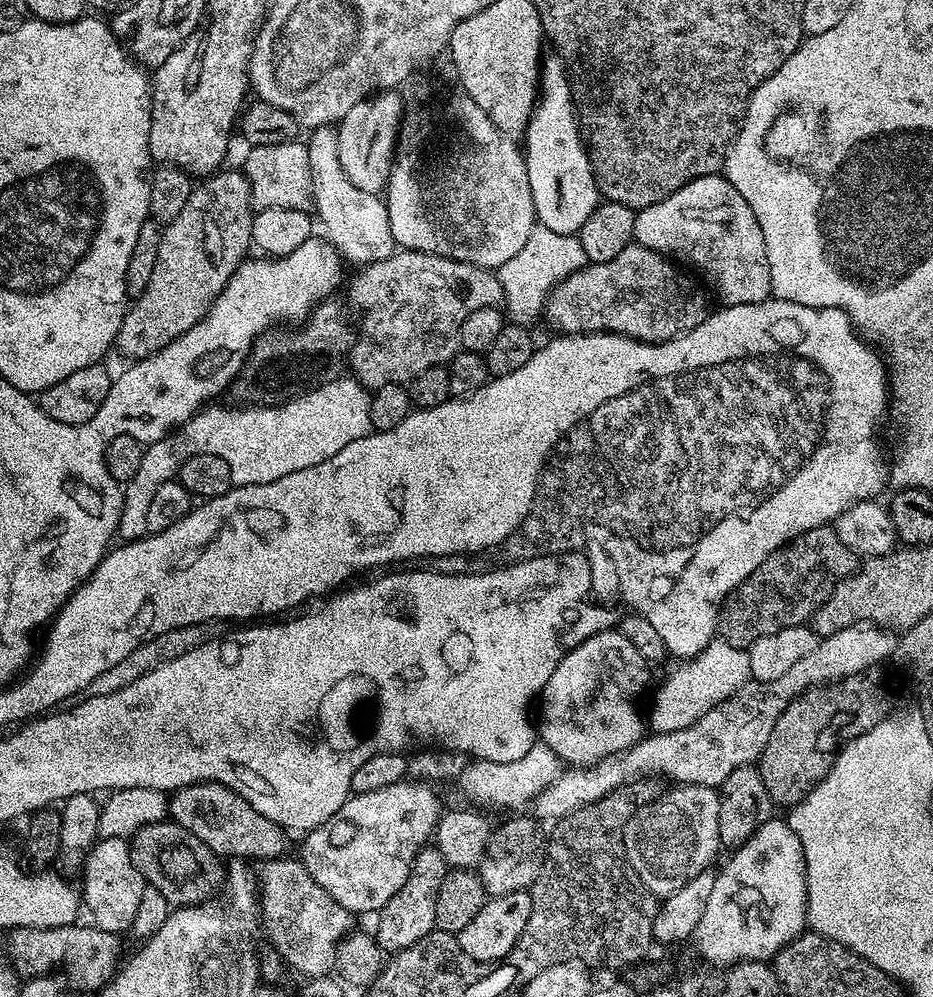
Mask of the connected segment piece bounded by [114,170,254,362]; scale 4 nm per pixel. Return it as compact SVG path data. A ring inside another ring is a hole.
M217 170L211 176L201 179L193 187L186 206L182 206L182 214L178 214L178 218L174 218L174 222L167 224L161 231L160 257L158 266L154 266L150 286L146 286L142 295L131 301L116 335L115 351L120 351L125 356L125 361L144 360L165 348L170 342L174 342L174 338L186 334L190 326L194 326L208 313L210 306L226 286L226 282L230 282L238 266L249 255L248 248L253 247L252 217L254 215L250 198L250 182L243 171L224 171Z

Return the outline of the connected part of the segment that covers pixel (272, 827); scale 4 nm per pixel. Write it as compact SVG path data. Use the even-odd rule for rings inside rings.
M191 784L171 793L168 801L168 815L173 824L181 824L190 834L200 836L206 846L221 858L239 858L245 862L275 860L285 855L288 840L285 829L258 814L246 798L221 784Z

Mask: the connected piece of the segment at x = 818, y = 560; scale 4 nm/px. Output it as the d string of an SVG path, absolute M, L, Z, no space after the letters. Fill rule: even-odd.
M835 527L806 530L781 548L775 548L719 605L719 639L746 650L759 636L811 621L832 597L836 585L857 567L856 553L838 538Z

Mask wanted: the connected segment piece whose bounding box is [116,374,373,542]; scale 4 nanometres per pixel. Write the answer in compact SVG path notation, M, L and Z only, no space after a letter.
M345 374L328 384L317 384L284 404L201 408L186 423L145 447L139 470L122 488L124 505L116 536L127 542L143 540L149 535L150 501L158 494L158 486L177 479L181 466L190 458L198 454L218 454L218 458L230 466L230 478L236 486L274 482L286 478L286 474L294 474L294 470L306 470L306 466L318 466L318 462L334 458L338 450L373 431L371 401L369 390Z

